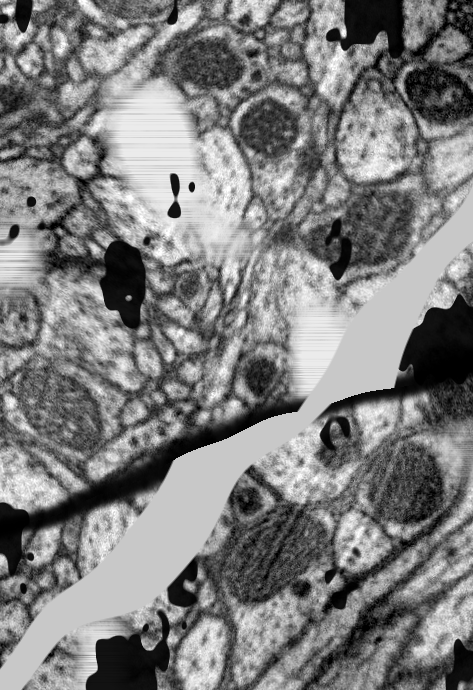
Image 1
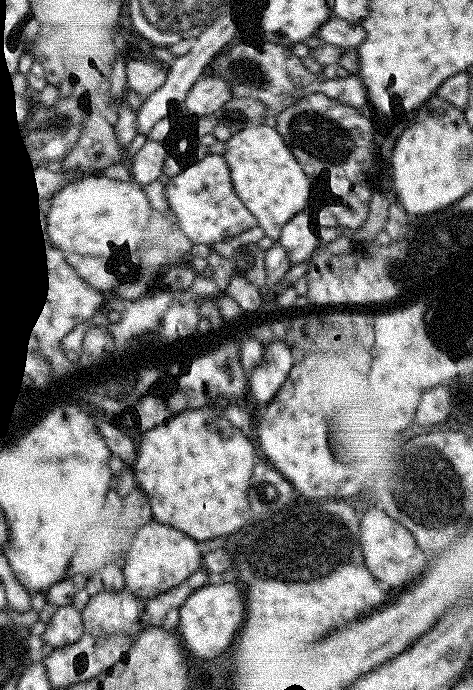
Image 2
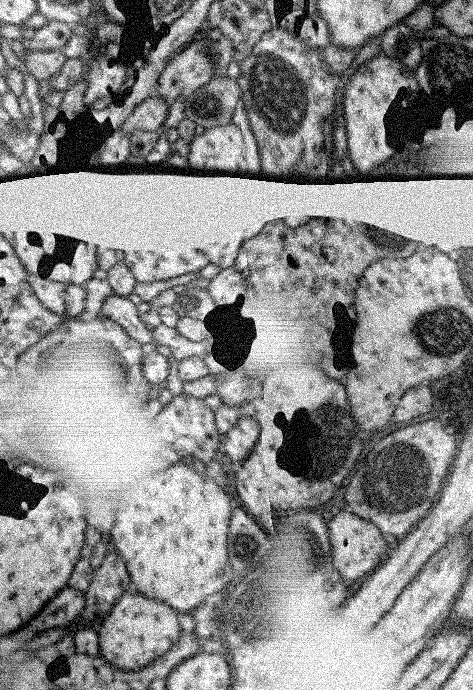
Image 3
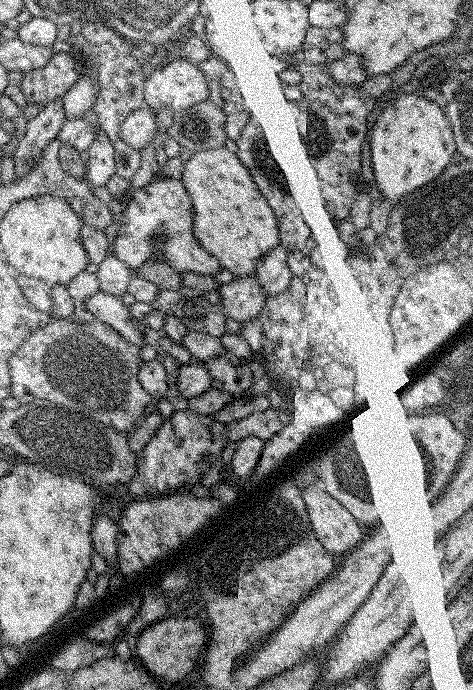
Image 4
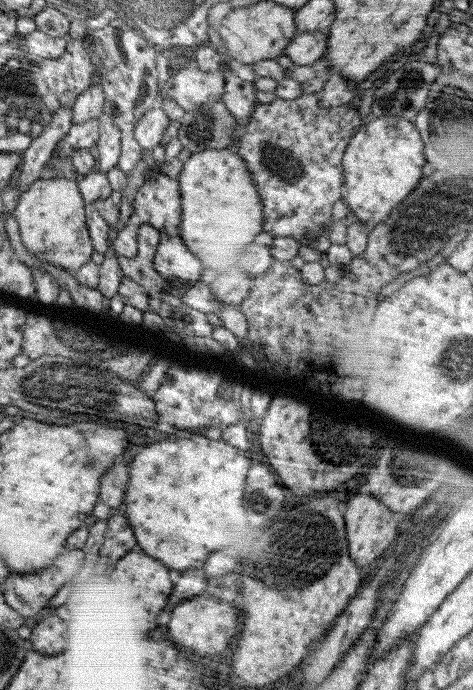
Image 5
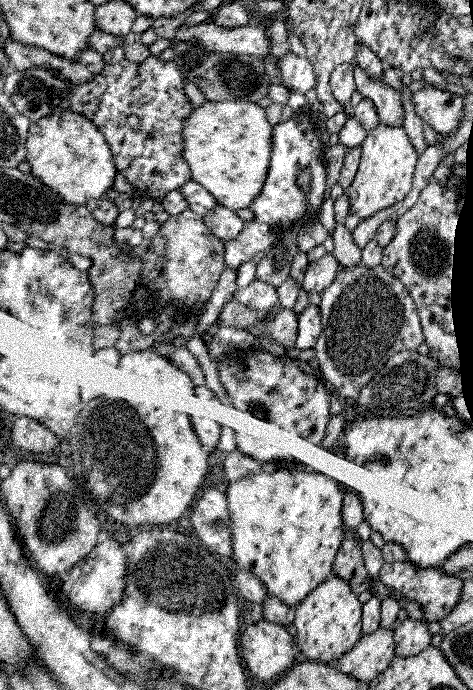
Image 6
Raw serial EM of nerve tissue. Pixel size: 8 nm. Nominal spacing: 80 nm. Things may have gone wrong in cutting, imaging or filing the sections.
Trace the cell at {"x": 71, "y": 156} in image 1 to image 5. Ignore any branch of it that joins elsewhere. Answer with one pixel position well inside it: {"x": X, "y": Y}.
{"x": 109, "y": 138}

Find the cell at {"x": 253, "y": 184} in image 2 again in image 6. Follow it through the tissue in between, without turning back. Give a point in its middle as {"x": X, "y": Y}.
{"x": 228, "y": 149}

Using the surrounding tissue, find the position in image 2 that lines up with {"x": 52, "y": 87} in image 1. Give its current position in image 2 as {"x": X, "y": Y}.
{"x": 111, "y": 103}

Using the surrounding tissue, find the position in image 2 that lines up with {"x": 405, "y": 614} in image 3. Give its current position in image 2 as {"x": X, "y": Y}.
{"x": 453, "y": 632}

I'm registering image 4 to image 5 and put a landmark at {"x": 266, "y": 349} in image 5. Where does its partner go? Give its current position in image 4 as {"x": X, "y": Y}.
{"x": 277, "y": 361}

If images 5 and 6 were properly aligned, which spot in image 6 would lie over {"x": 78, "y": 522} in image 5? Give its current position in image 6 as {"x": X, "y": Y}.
{"x": 386, "y": 533}

